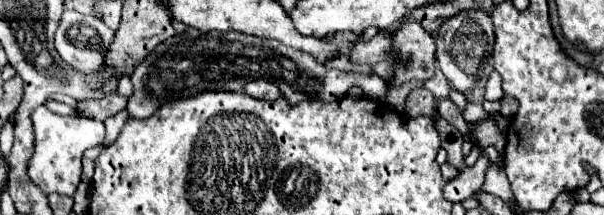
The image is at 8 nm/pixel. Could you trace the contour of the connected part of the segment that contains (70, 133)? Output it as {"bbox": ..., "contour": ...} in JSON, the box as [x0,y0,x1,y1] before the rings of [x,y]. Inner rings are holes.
{"bbox":[29,105,105,195],"contour":[[[45,105],[37,107],[31,113],[33,133],[35,133],[35,147],[29,159],[29,179],[43,191],[43,193],[61,193],[73,195],[79,181],[81,181],[81,157],[87,149],[97,147],[105,137],[103,121],[89,119],[83,115],[61,117],[51,113]]]}

